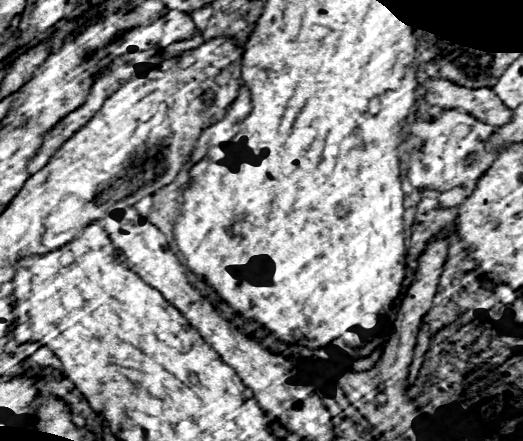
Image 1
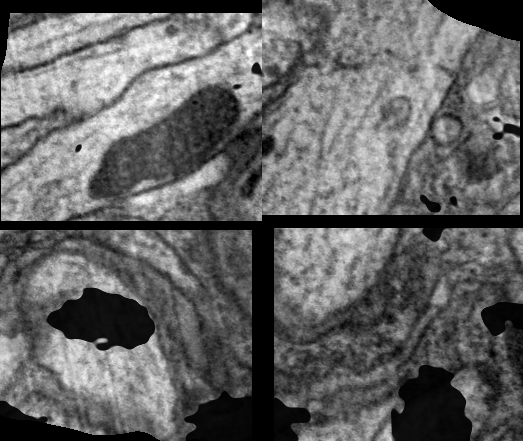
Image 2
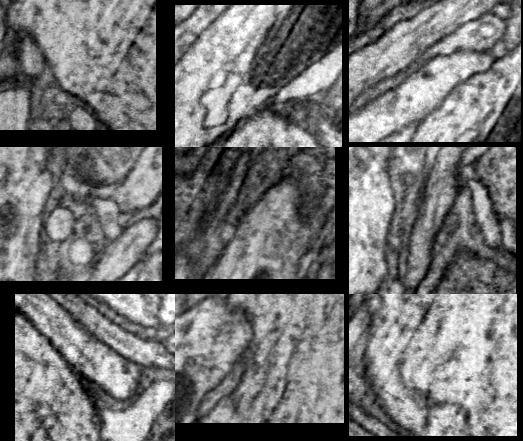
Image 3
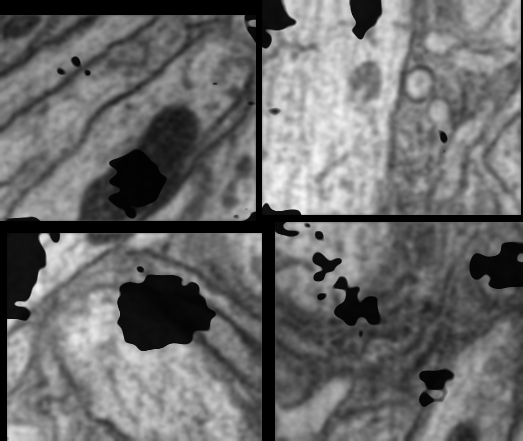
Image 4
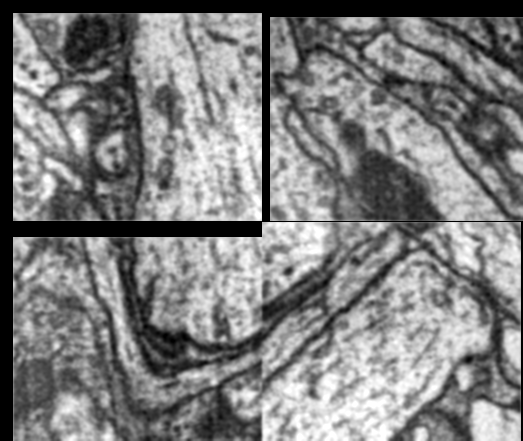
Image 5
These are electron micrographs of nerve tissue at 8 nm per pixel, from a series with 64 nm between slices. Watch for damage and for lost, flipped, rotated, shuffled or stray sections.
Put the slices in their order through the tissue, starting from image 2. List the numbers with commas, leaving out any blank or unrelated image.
2, 4, 3, 5, 1

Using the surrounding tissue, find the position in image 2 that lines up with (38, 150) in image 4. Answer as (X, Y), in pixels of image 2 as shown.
(75, 93)

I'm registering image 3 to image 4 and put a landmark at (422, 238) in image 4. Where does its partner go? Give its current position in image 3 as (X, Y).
(402, 236)

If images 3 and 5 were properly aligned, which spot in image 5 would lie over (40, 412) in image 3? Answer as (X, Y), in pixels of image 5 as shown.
(319, 413)

